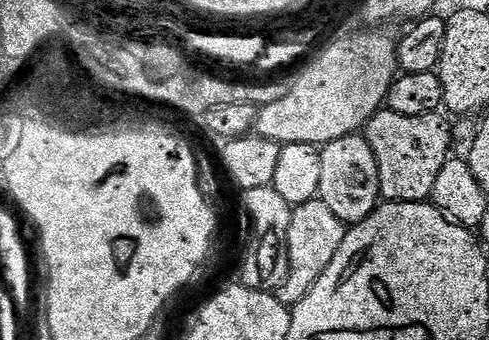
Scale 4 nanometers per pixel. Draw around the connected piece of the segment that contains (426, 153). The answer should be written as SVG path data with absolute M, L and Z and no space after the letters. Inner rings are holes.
M379 110L364 127L368 146L376 154L376 166L380 170L380 190L382 200L386 202L426 202L433 197L436 178L444 170L444 162L451 159L452 128L442 114L428 116L405 116L389 110Z

